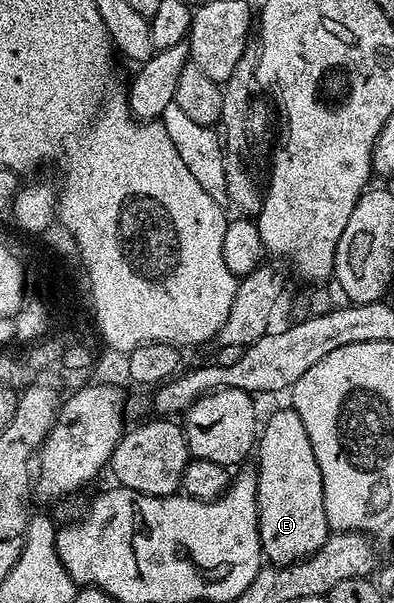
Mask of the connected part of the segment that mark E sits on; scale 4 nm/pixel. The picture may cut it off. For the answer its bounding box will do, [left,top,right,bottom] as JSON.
[254,407,330,566]

